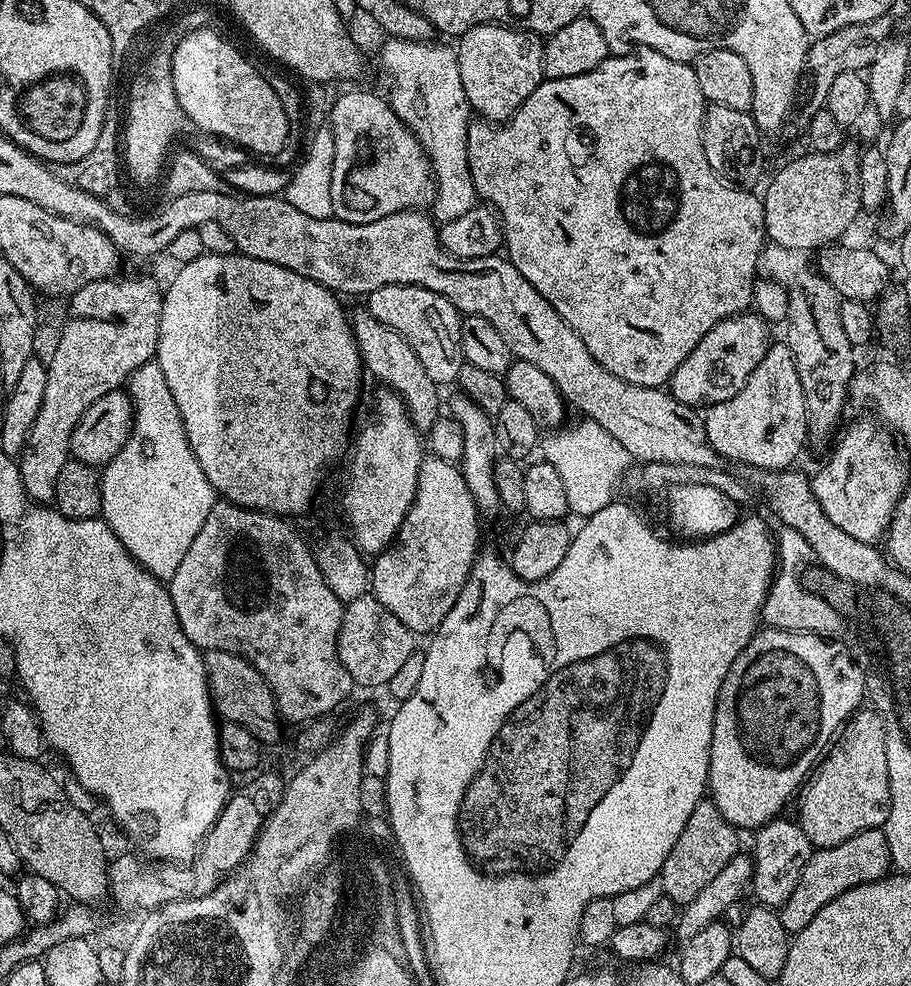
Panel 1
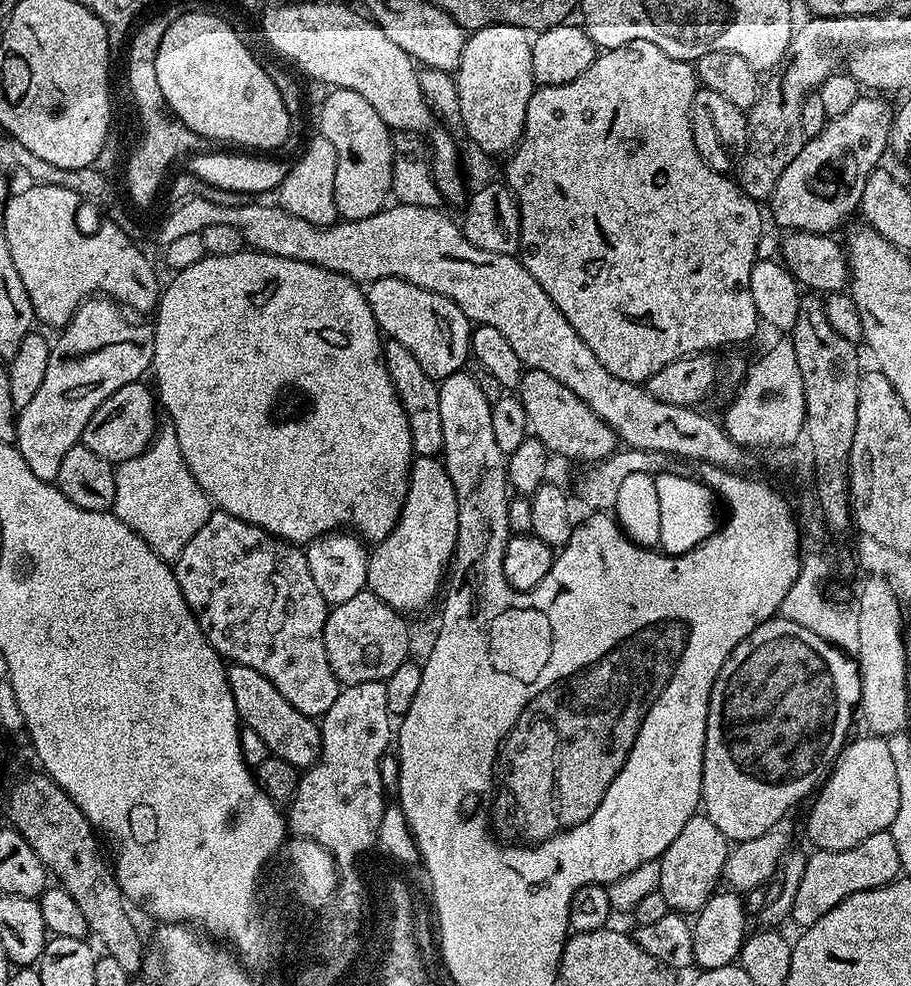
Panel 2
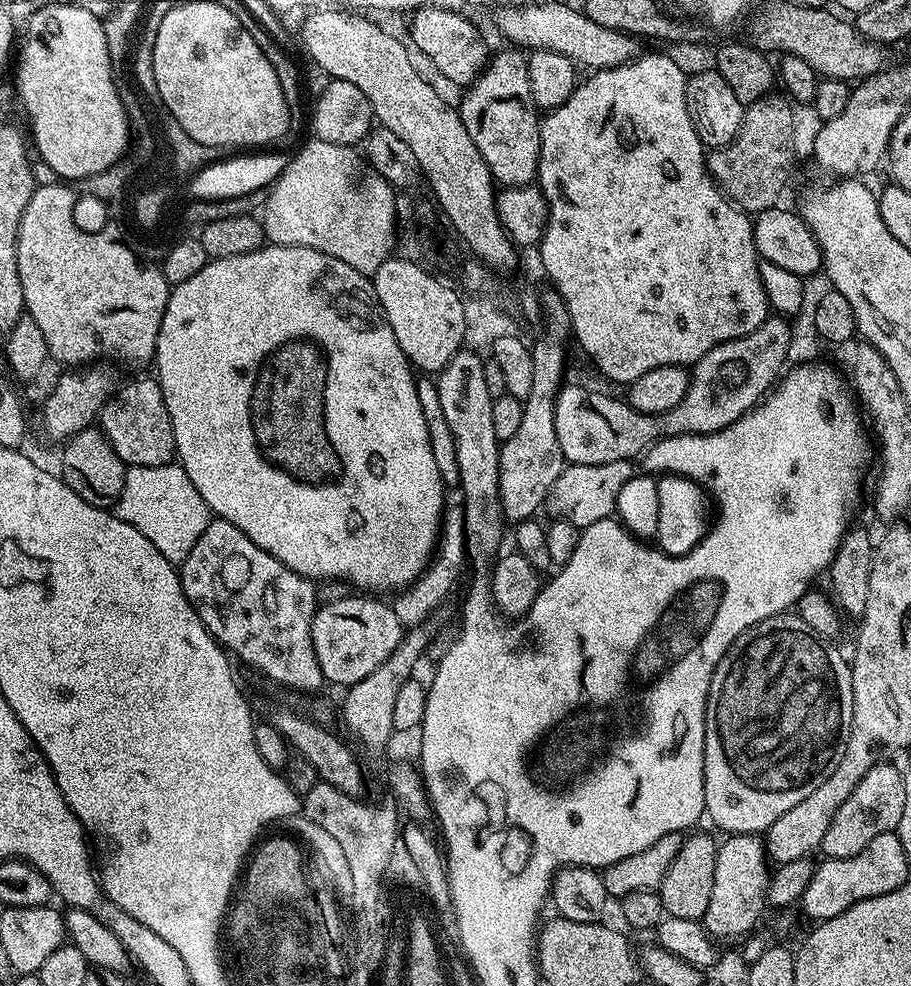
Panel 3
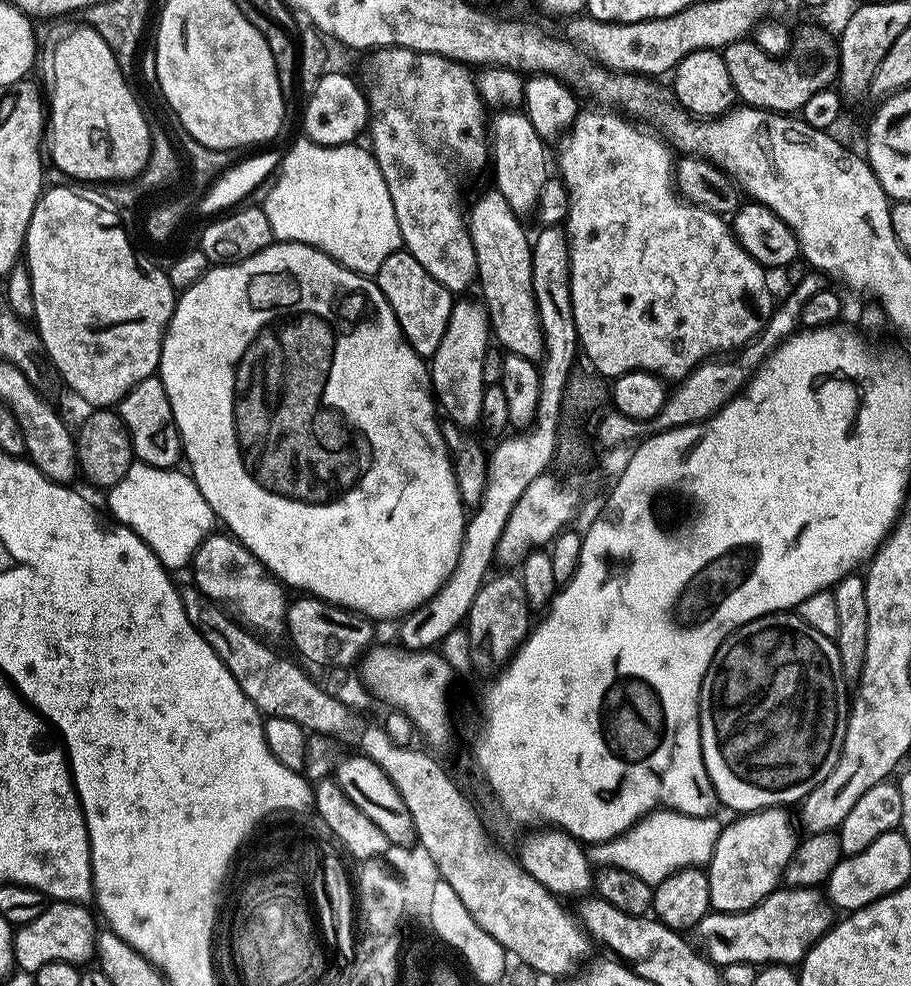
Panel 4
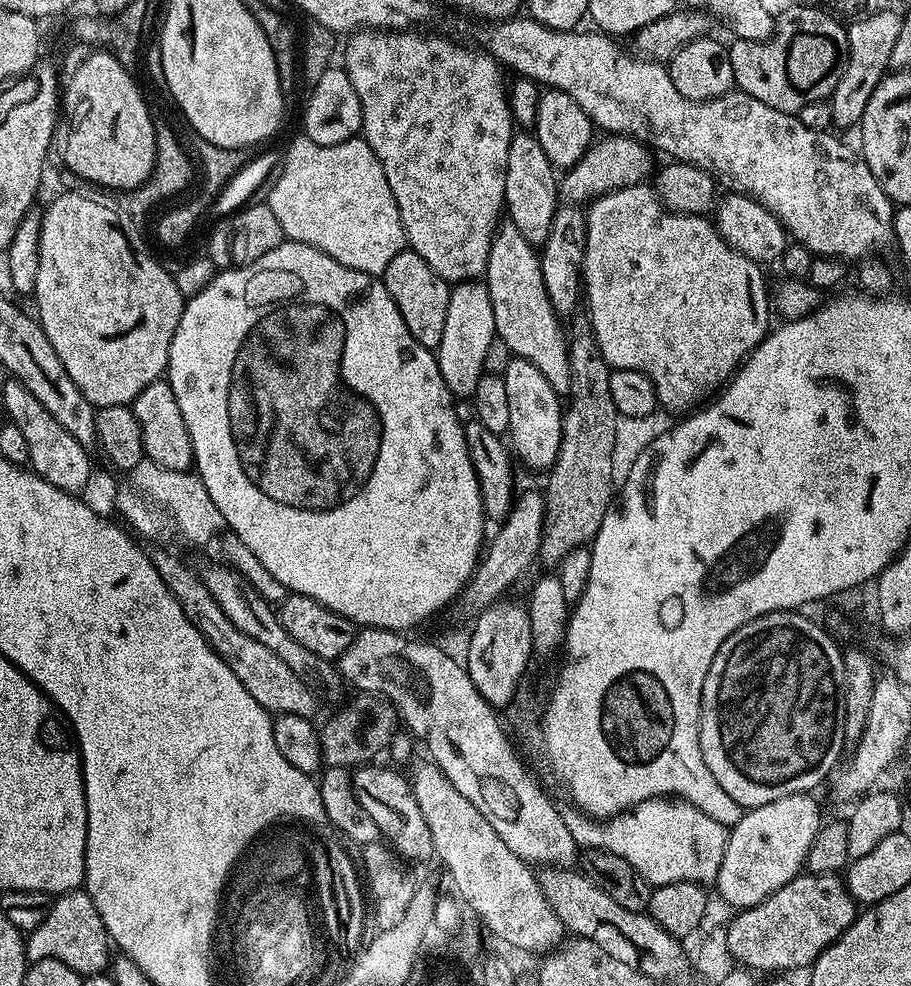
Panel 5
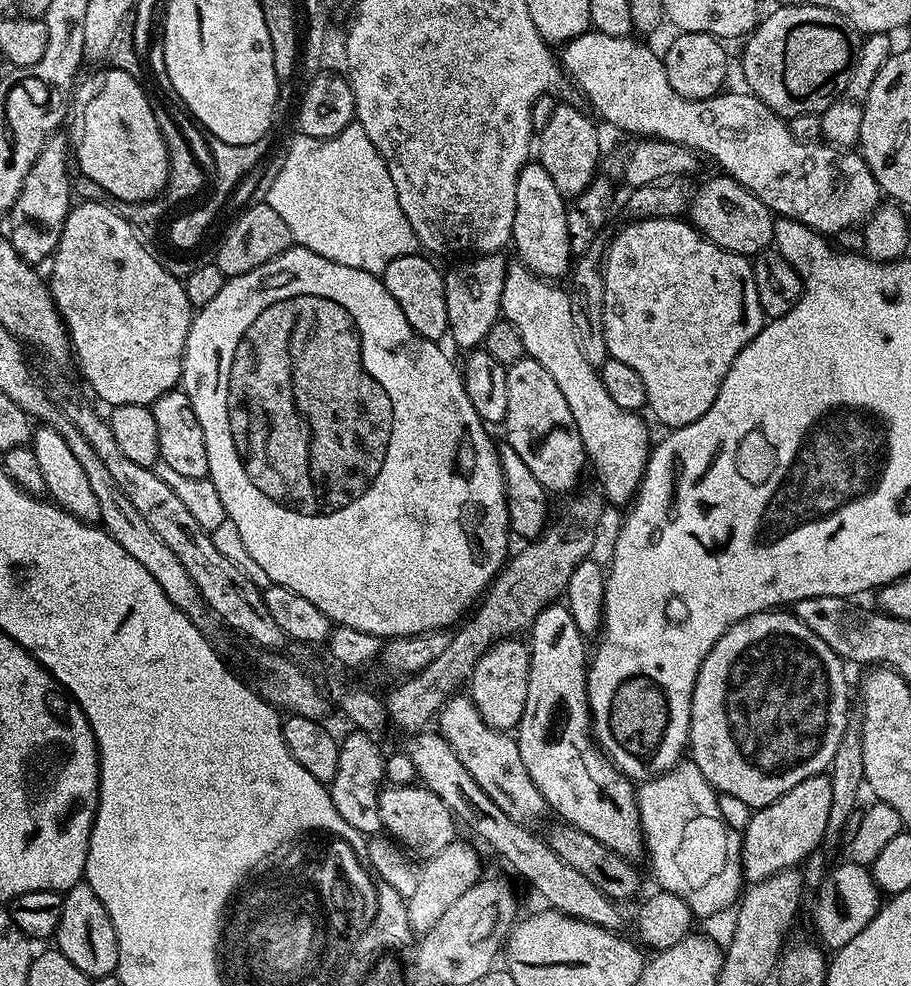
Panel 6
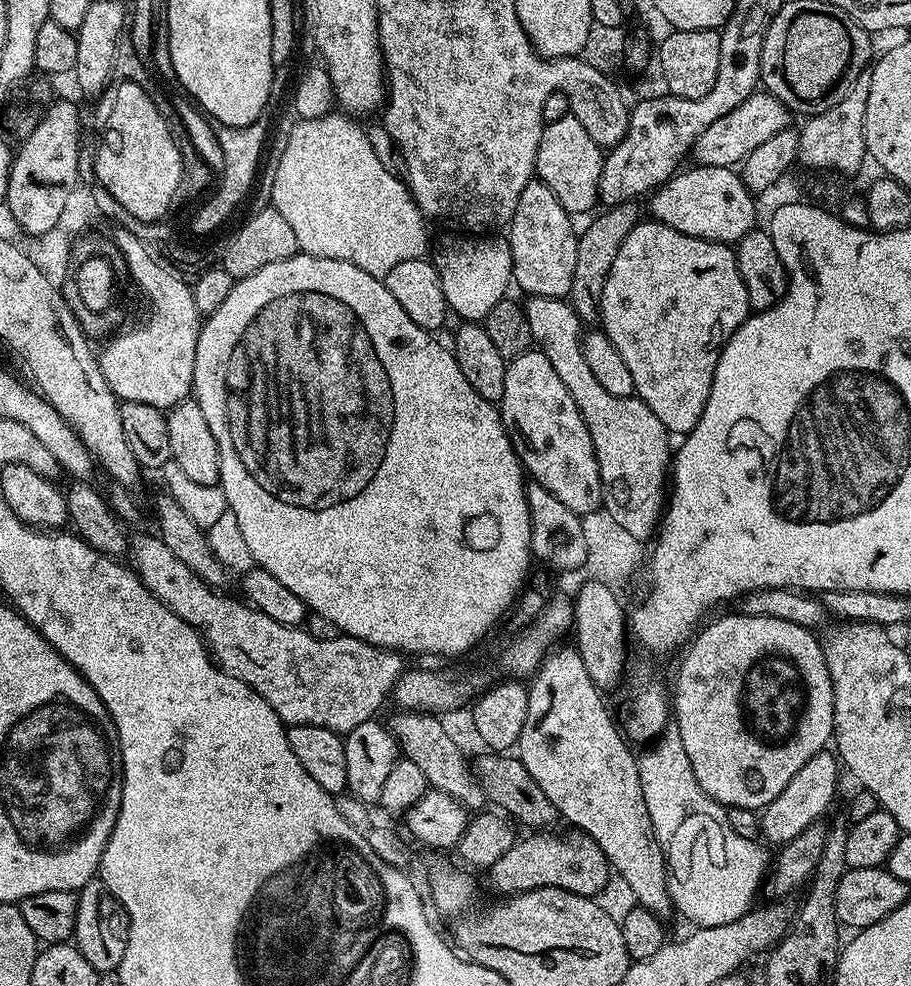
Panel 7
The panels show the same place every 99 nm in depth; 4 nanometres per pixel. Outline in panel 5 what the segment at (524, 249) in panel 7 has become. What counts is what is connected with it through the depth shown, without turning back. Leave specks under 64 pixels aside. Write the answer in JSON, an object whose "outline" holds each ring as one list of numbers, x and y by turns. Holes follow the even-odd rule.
{"outline":[[520,130,513,135,506,156,506,194,504,207,507,219,534,246,543,245,550,234,552,219,558,207,558,172,535,135]]}

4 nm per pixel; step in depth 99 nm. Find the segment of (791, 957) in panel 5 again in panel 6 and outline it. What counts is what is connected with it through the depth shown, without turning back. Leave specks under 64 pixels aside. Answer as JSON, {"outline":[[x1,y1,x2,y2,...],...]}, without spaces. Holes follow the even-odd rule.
{"outline":[[843,863,821,882,816,901,812,904,812,924,820,935,819,943,828,950,846,946,850,938,862,934,862,930,866,930,866,926,870,926,872,919,880,913,882,903,881,890,871,871,863,864]]}

